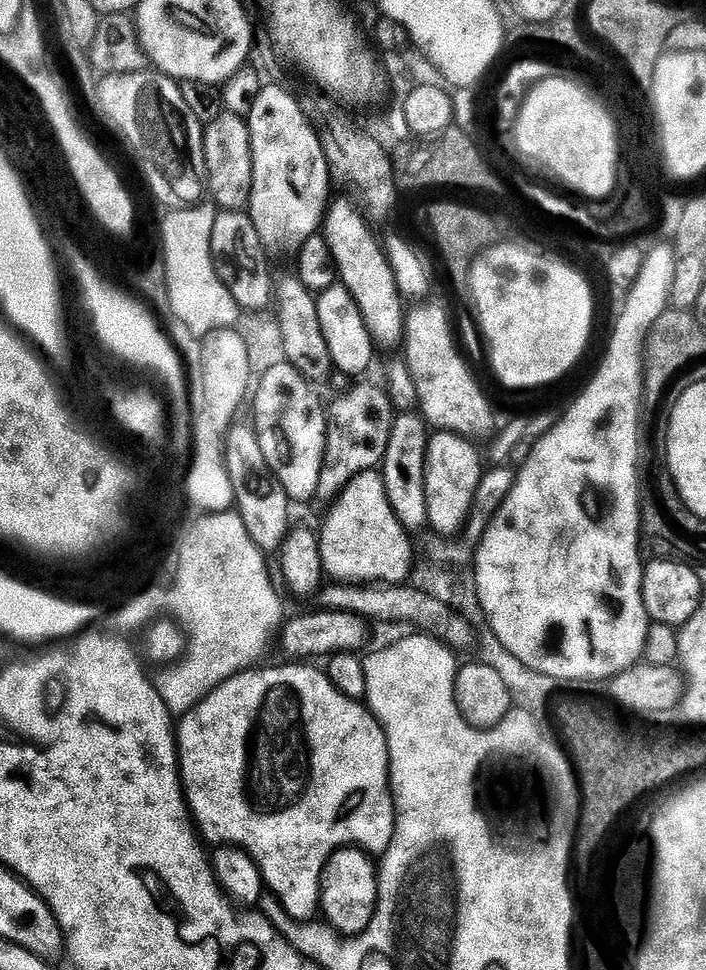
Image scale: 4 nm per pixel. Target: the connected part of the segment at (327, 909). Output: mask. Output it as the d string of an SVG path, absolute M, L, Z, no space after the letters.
M355 847L339 848L320 875L320 906L323 919L343 937L353 937L369 926L380 898L378 868L369 853Z

